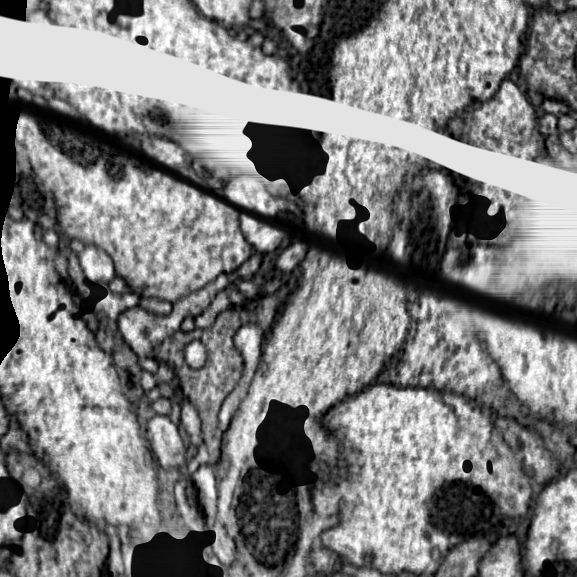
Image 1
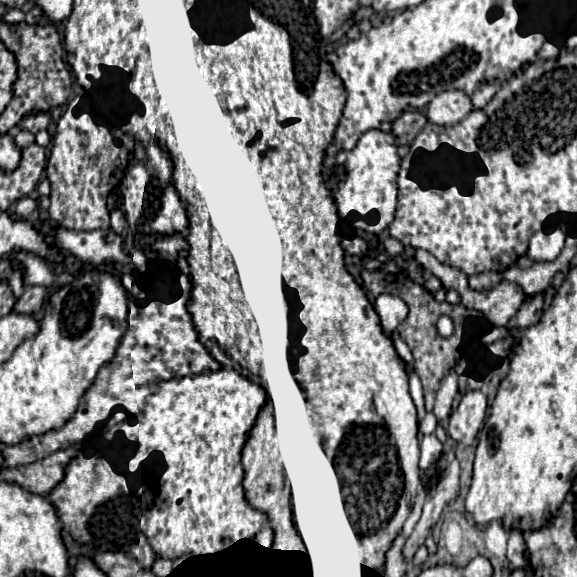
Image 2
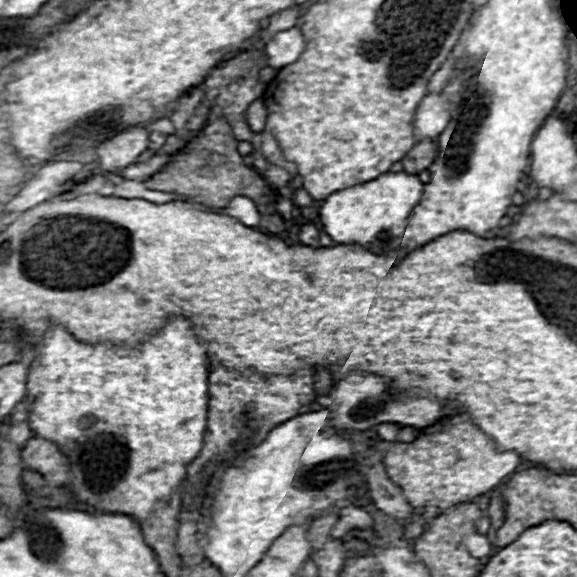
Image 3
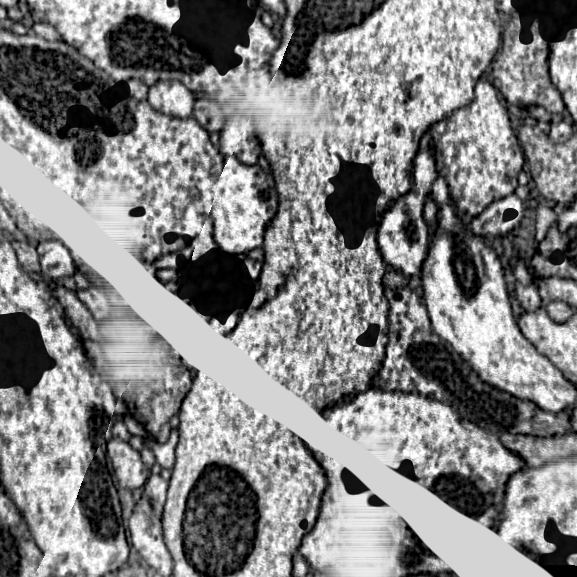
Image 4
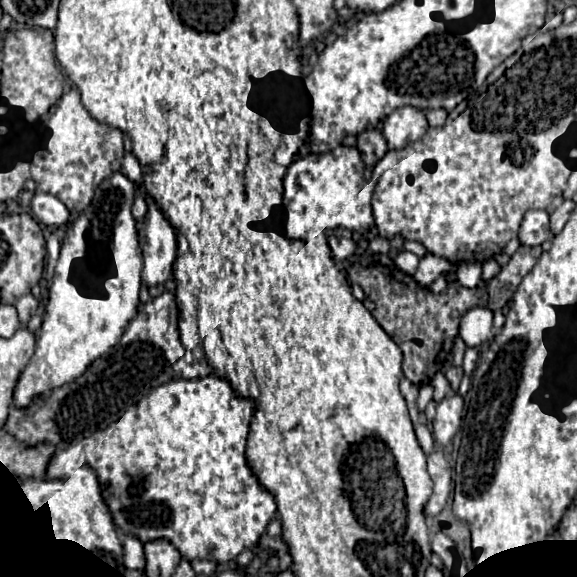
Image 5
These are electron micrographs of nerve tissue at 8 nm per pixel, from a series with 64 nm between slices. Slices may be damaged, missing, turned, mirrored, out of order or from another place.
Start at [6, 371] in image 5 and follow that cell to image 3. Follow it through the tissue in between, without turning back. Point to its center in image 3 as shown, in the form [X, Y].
[277, 576]

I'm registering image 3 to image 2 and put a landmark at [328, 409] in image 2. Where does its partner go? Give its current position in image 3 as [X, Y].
[151, 280]

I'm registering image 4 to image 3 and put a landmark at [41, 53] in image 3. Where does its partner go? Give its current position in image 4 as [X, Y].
[28, 503]

